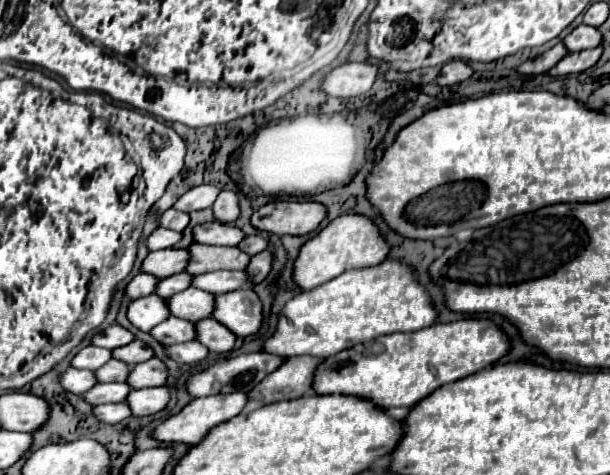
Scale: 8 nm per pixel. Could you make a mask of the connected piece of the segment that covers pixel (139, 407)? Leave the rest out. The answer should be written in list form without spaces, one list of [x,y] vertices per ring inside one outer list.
[[[142,388],[142,390],[132,390],[130,396],[126,396],[126,404],[130,404],[132,416],[150,416],[158,410],[162,410],[170,400],[168,388]]]

